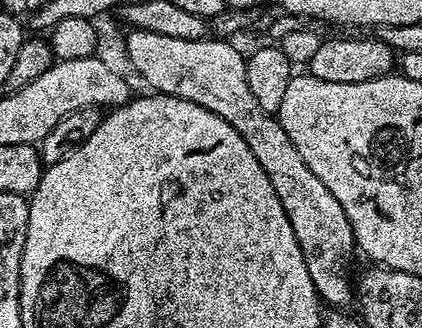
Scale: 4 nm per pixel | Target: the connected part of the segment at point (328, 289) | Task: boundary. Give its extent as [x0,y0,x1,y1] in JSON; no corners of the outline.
[127,29,357,307]

